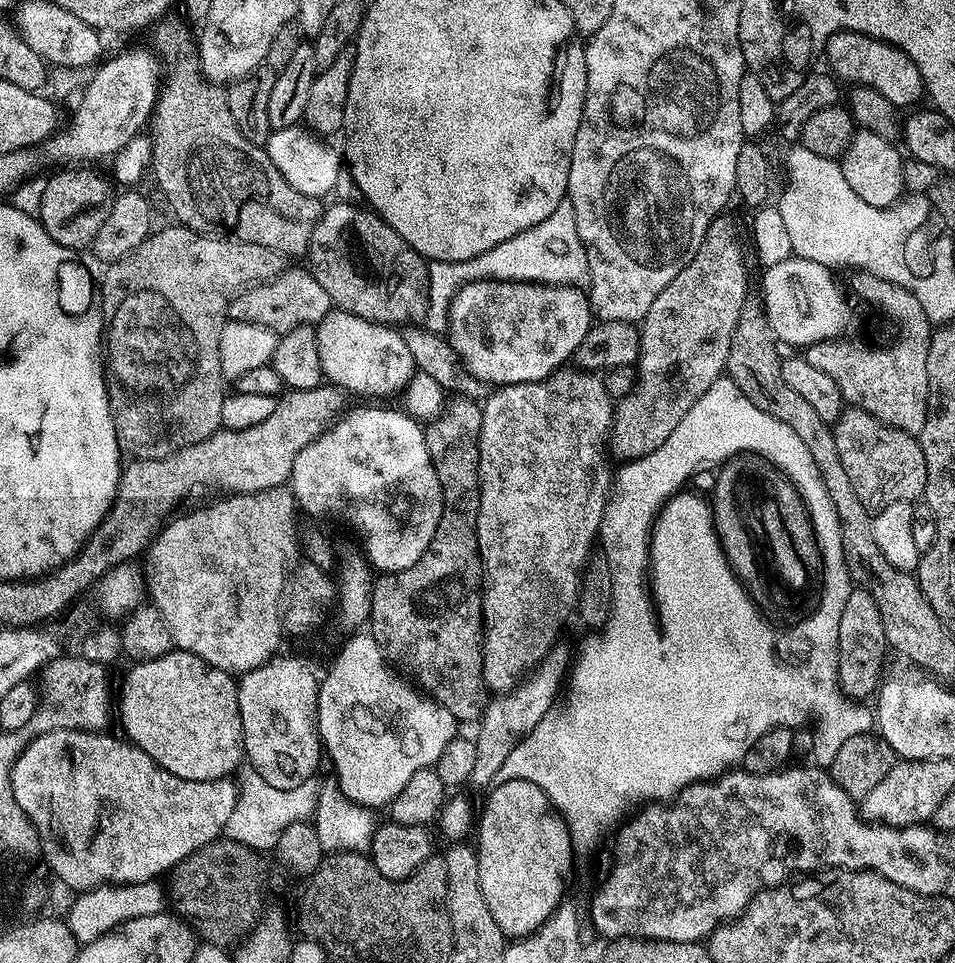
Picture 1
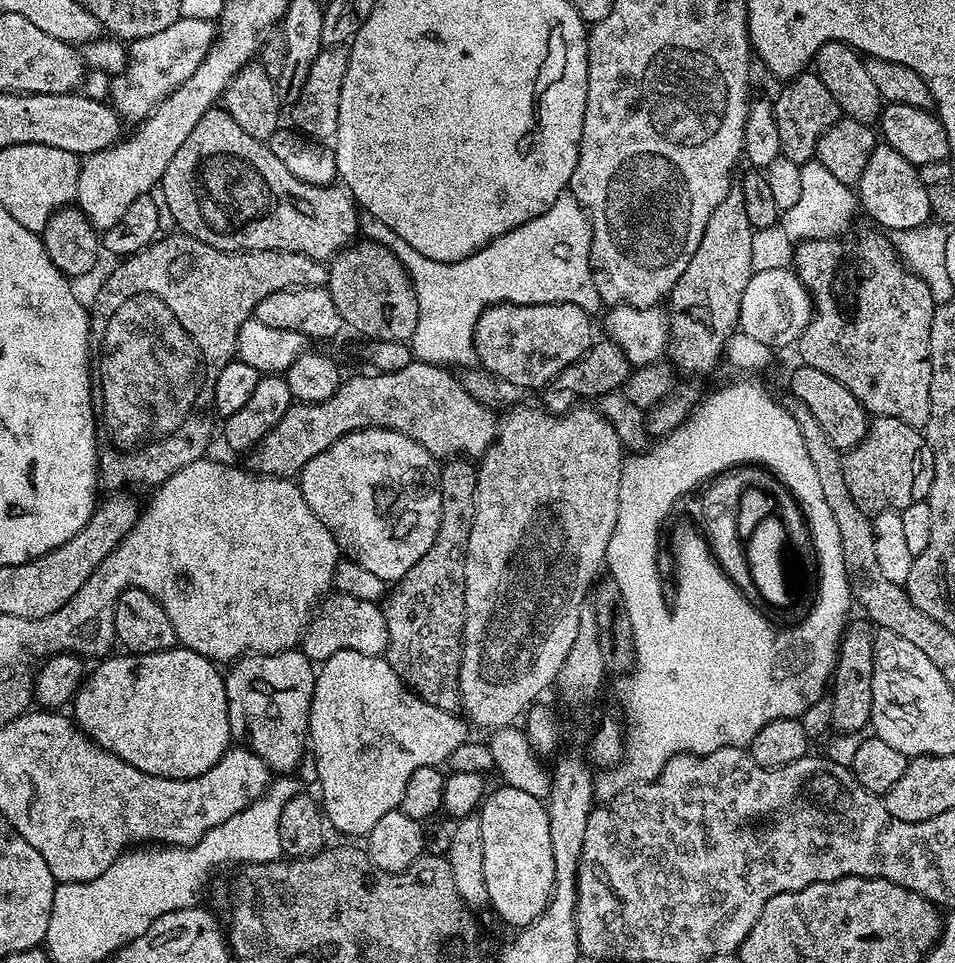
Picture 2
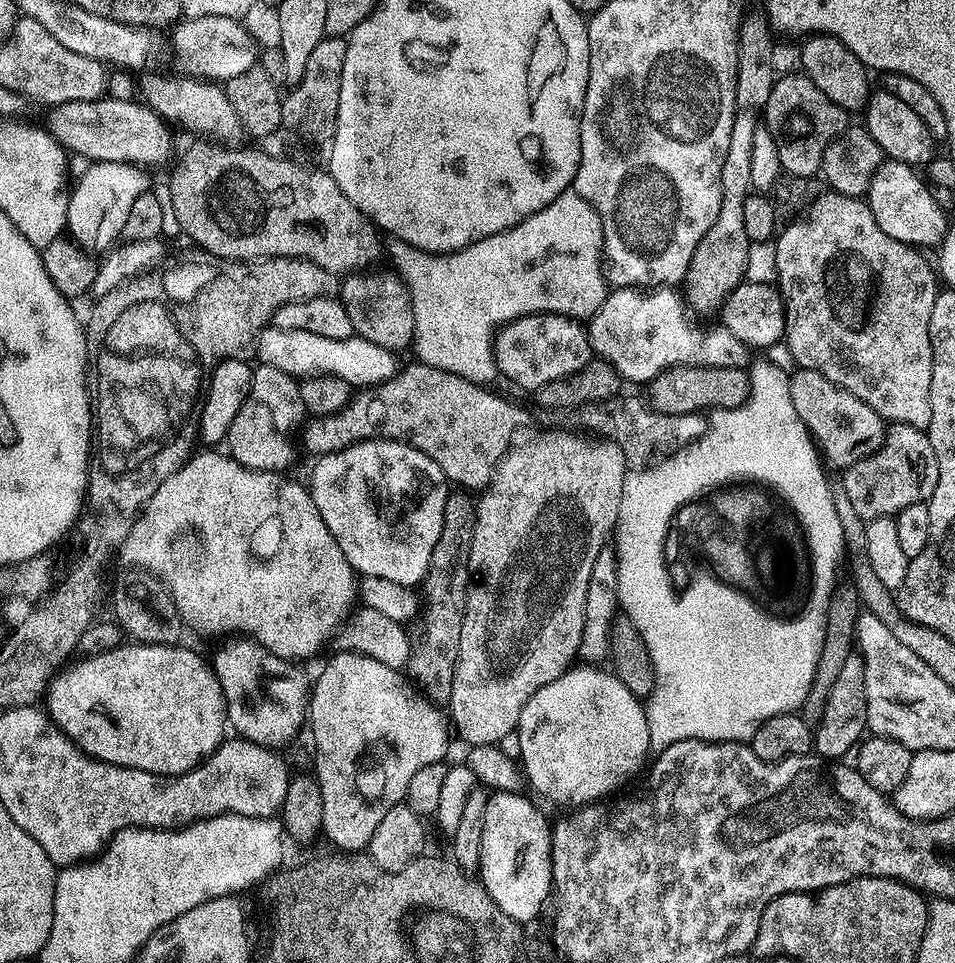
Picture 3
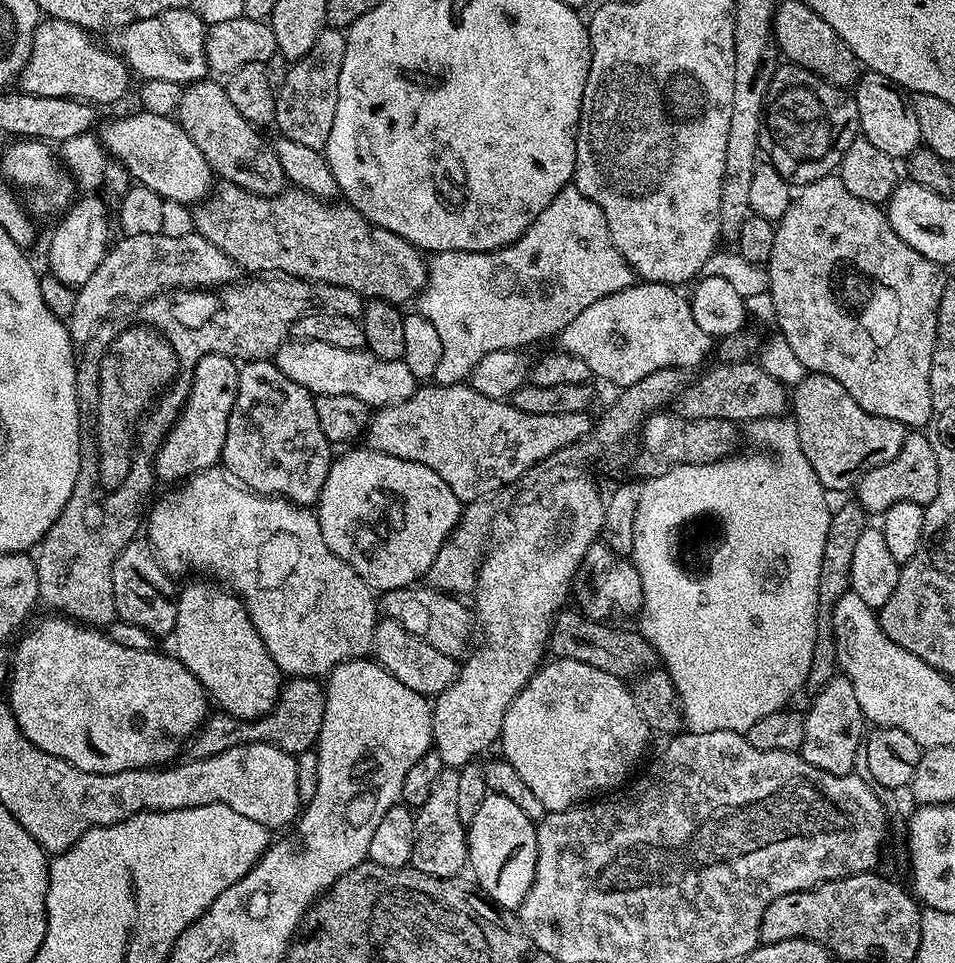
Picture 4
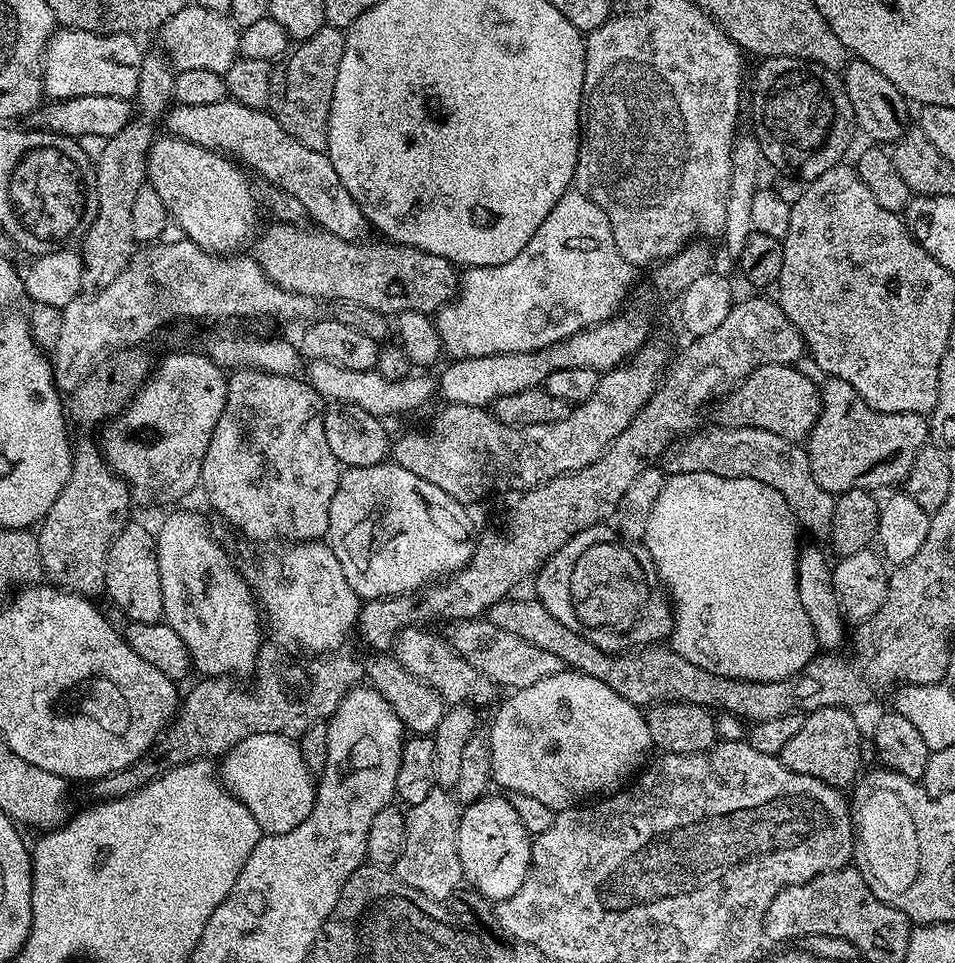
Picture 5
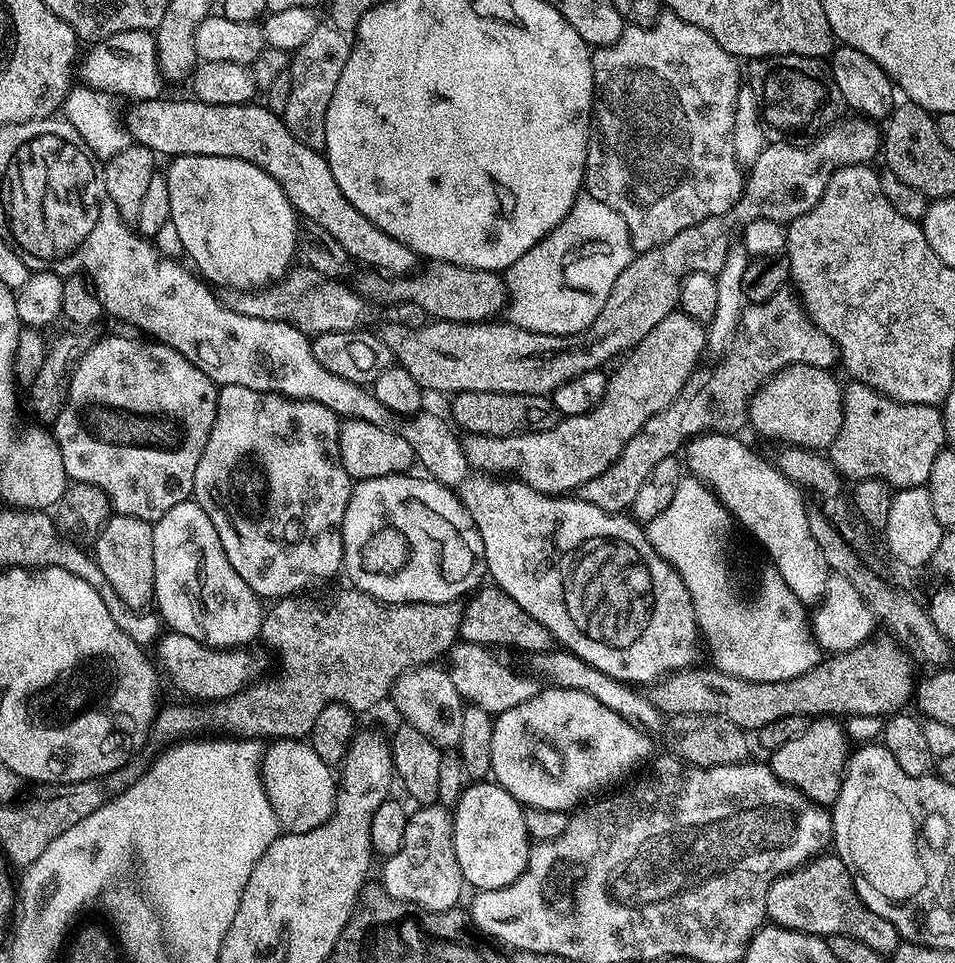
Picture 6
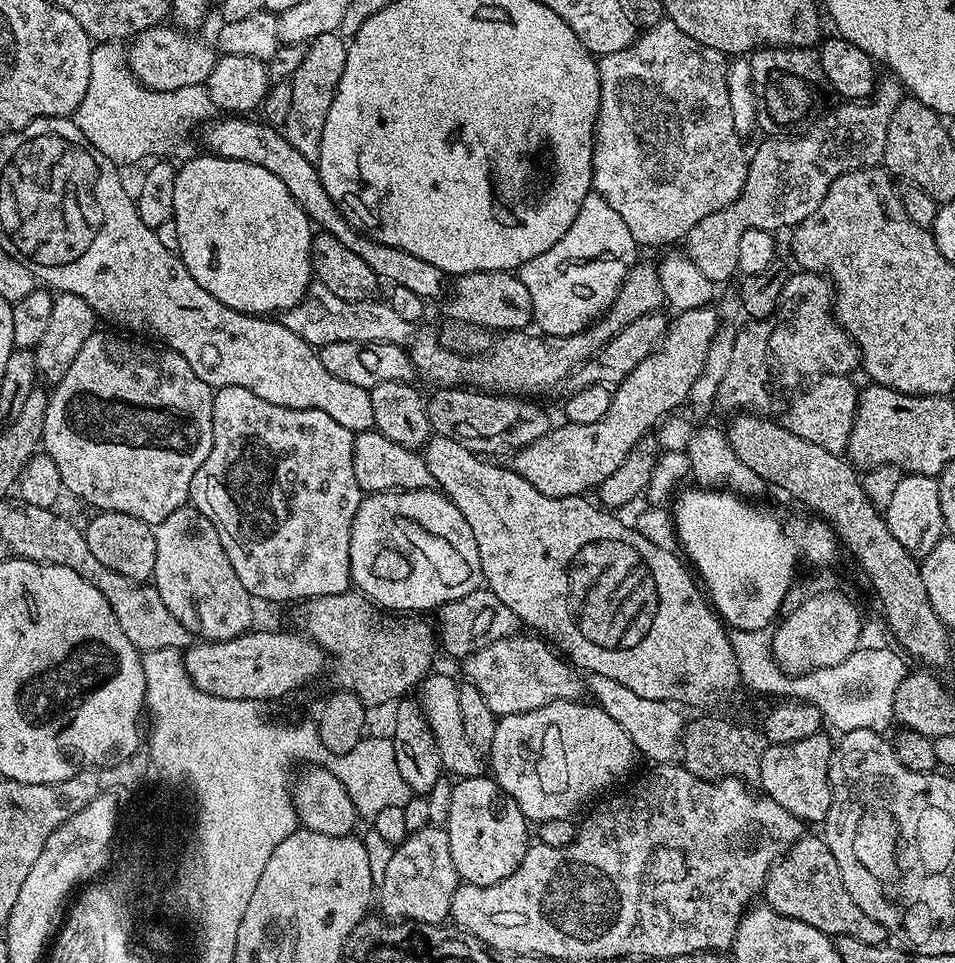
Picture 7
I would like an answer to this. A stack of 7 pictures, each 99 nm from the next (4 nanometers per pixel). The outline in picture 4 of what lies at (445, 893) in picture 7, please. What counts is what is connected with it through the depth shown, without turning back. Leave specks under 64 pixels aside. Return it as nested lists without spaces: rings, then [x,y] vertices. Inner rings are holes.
[[[444,768],[438,774],[438,782],[434,782],[430,790],[430,798],[415,809],[416,837],[414,838],[414,854],[411,867],[422,874],[430,874],[434,878],[459,877],[468,864],[468,834],[462,818],[458,818],[458,778],[459,771]]]

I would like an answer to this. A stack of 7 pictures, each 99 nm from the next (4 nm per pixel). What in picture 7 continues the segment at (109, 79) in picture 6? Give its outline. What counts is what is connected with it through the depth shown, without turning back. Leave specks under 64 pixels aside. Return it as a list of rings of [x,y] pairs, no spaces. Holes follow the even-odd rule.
[[[174,26],[164,27],[147,28],[131,37],[126,55],[128,69],[136,75],[136,81],[159,92],[204,84],[205,80],[210,78],[210,72],[217,62],[217,49],[209,41],[208,45],[206,41],[199,40],[199,35],[189,34]]]

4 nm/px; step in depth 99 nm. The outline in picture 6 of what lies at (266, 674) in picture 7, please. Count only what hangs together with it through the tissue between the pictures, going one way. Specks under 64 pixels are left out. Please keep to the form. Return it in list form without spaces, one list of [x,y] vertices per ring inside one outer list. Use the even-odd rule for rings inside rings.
[[[167,631],[155,643],[154,650],[160,660],[159,667],[164,670],[169,680],[184,694],[200,702],[212,702],[228,699],[240,692],[247,680],[248,664],[238,650],[213,649],[190,638],[186,634]]]

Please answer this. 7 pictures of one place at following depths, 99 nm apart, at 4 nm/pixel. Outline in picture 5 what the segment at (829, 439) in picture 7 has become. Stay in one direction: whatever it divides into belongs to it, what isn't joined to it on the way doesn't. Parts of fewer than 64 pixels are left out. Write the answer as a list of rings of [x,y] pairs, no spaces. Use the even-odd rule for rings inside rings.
[[[763,364],[758,366],[758,370],[754,370],[754,374],[750,374],[745,380],[741,380],[731,390],[725,391],[711,405],[711,408],[713,407],[711,423],[721,428],[757,427],[761,430],[770,430],[771,433],[778,434],[779,437],[797,442],[807,441],[808,435],[812,433],[812,427],[820,417],[820,389],[817,381],[812,381],[806,373],[799,372],[798,369],[799,367],[790,364]]]

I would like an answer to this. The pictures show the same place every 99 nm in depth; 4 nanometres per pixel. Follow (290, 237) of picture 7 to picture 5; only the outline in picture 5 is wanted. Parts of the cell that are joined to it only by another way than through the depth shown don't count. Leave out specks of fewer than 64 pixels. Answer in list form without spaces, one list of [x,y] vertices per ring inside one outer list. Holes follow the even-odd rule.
[[[164,134],[164,137],[156,138],[152,141],[152,145],[148,150],[148,155],[146,157],[146,180],[147,183],[154,190],[158,190],[158,198],[162,198],[162,202],[166,202],[166,210],[168,211],[169,217],[178,226],[182,226],[185,237],[187,239],[193,240],[198,246],[202,246],[202,250],[207,252],[214,252],[217,254],[236,254],[241,250],[247,249],[249,247],[250,241],[257,235],[258,227],[256,228],[256,208],[258,209],[258,201],[254,195],[253,185],[248,185],[248,180],[235,168],[237,165],[233,163],[227,155],[221,154],[211,148],[203,148],[197,144],[191,144],[185,140],[179,140],[178,137],[171,134]]]

